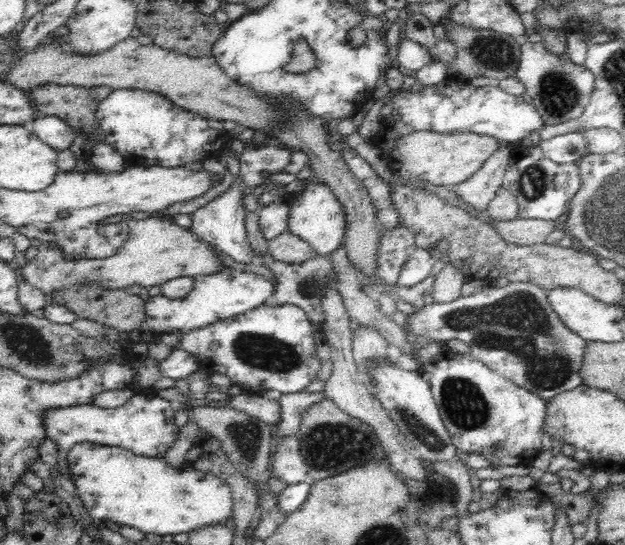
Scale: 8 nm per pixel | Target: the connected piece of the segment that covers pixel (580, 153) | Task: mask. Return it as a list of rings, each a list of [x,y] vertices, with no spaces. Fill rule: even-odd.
[[[577,132],[561,133],[541,140],[539,146],[544,156],[556,164],[578,164],[579,160],[589,153],[582,133]]]

